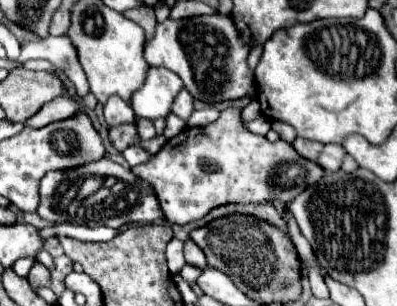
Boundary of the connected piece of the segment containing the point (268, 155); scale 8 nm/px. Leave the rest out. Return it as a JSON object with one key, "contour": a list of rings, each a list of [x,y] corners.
{"contour":[[[226,109],[206,127],[186,127],[180,135],[150,157],[148,163],[136,165],[134,175],[148,181],[164,209],[168,223],[198,221],[220,205],[248,203],[288,203],[306,187],[324,177],[324,169],[296,153],[290,143],[270,143],[254,135],[240,123],[240,109]]]}

